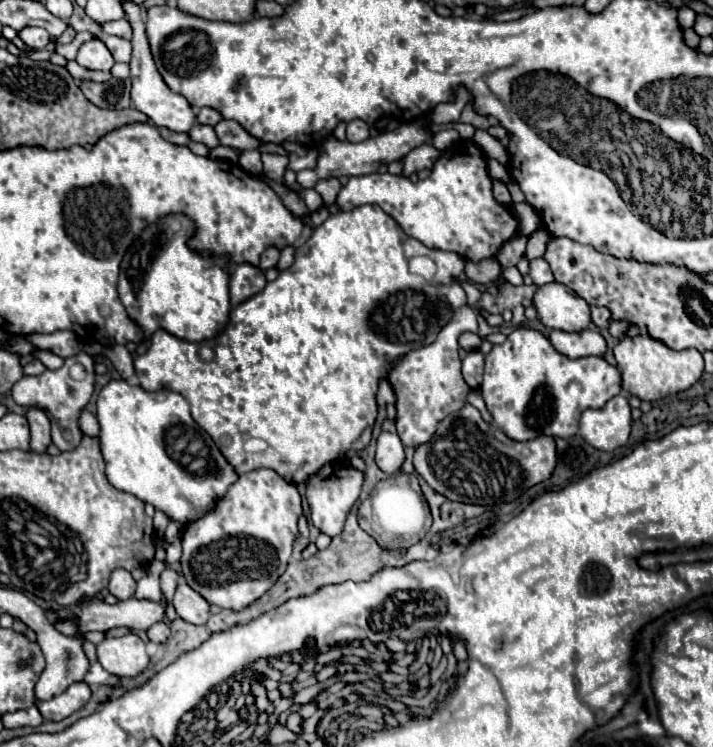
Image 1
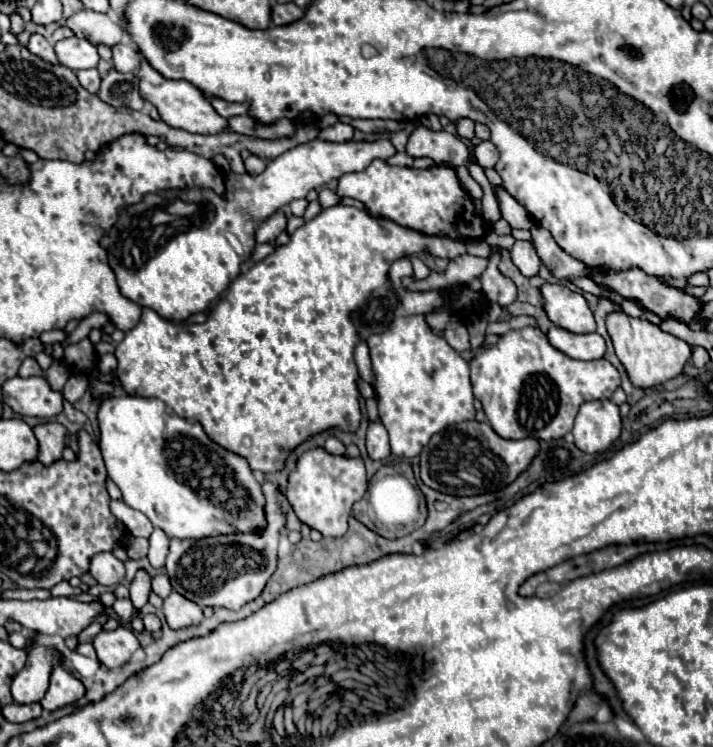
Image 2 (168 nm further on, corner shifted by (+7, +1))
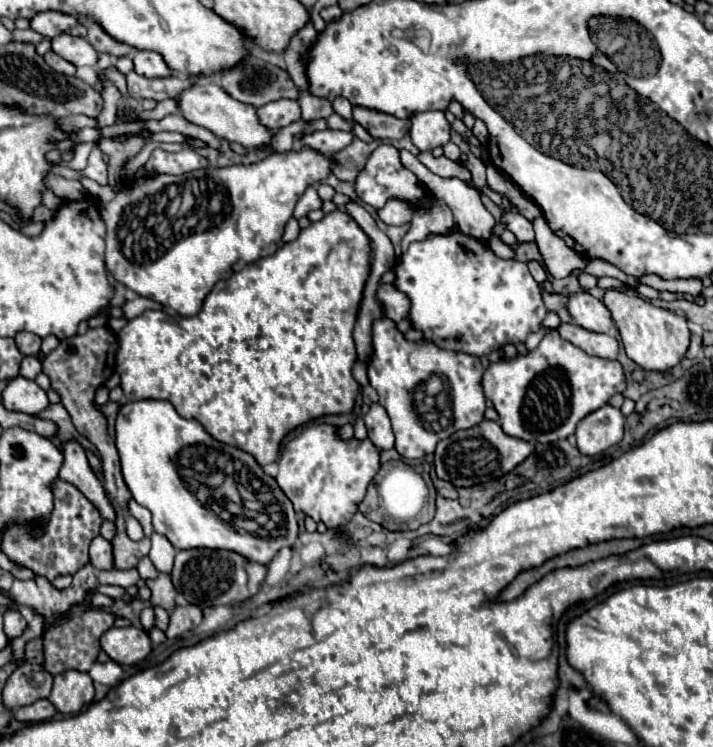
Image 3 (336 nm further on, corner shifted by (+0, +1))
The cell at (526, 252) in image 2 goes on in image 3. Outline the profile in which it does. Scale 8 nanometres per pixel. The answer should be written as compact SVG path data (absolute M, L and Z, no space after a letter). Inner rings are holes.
M509 212L503 216L503 222L507 224L507 228L517 236L517 242L523 242L523 244L529 244L529 242L535 242L535 232L533 232L533 224L519 216L517 212Z

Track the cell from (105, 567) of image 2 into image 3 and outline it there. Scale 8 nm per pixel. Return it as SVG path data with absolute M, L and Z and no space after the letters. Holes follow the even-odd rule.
M97 536L97 538L91 542L89 556L91 556L91 564L93 564L97 570L111 570L111 568L113 568L111 542L107 542L103 536Z

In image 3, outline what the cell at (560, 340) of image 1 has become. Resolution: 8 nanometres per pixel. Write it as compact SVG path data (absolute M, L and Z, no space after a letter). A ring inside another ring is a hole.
M561 324L557 328L559 336L567 342L571 342L573 346L581 348L583 352L587 352L589 356L599 356L599 358L607 358L607 360L615 360L617 352L619 352L619 344L613 336L609 334L597 334L597 332L589 332L577 324Z

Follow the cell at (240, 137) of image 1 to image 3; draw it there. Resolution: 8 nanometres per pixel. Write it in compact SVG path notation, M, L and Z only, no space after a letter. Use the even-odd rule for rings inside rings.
M275 100L271 104L261 106L257 110L257 116L265 128L277 132L279 128L297 122L301 118L301 108L295 100Z

